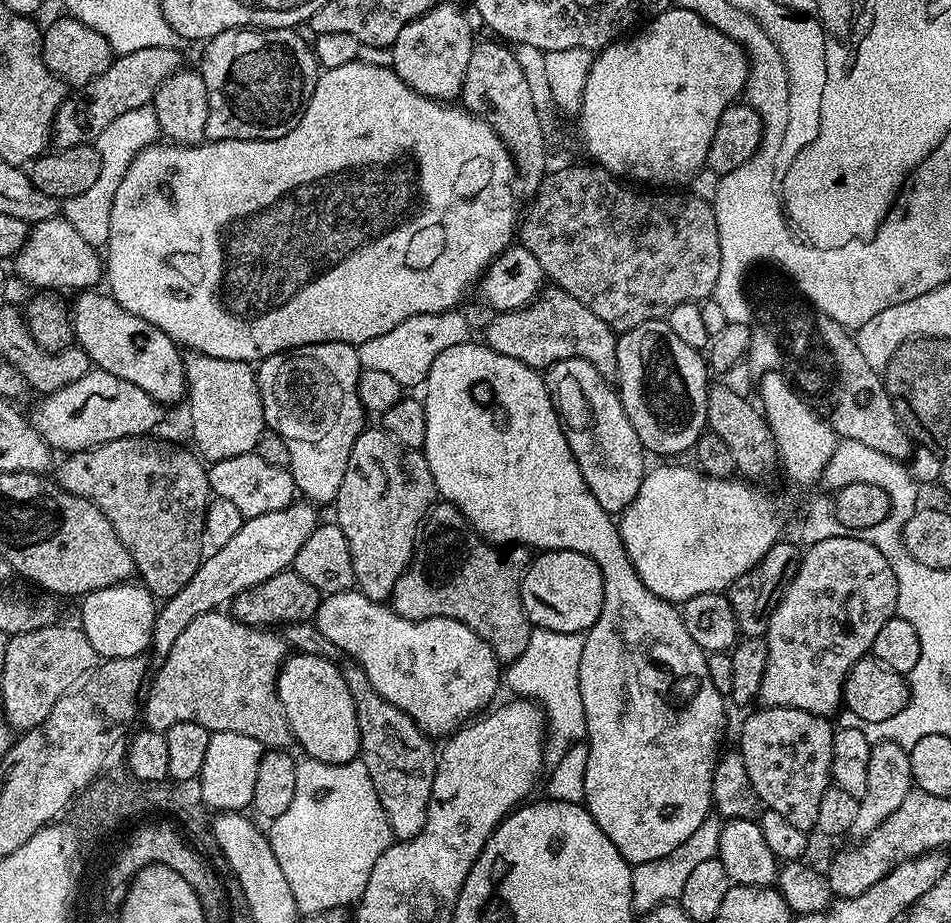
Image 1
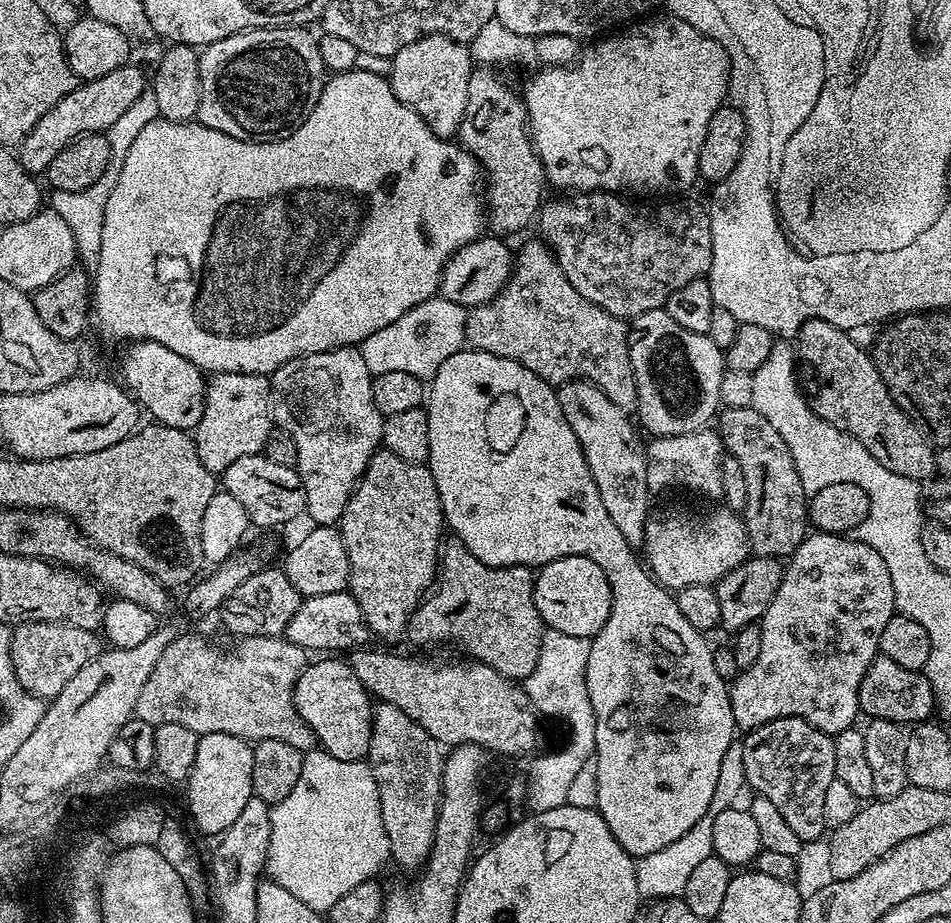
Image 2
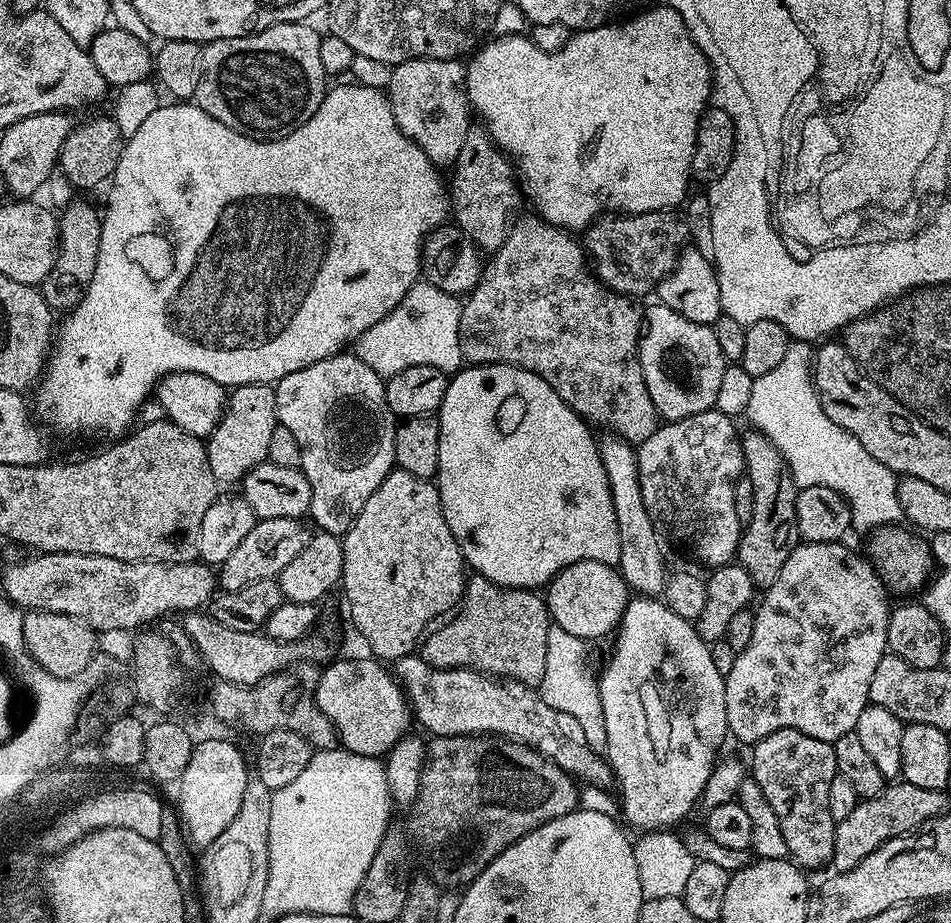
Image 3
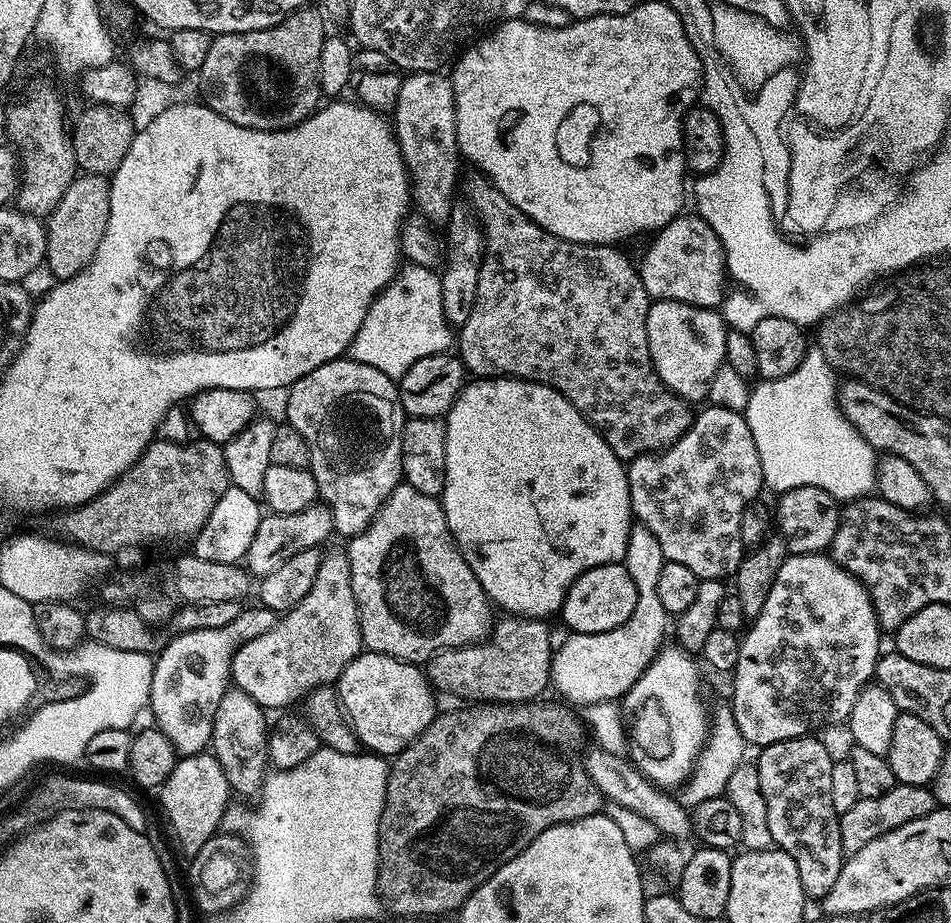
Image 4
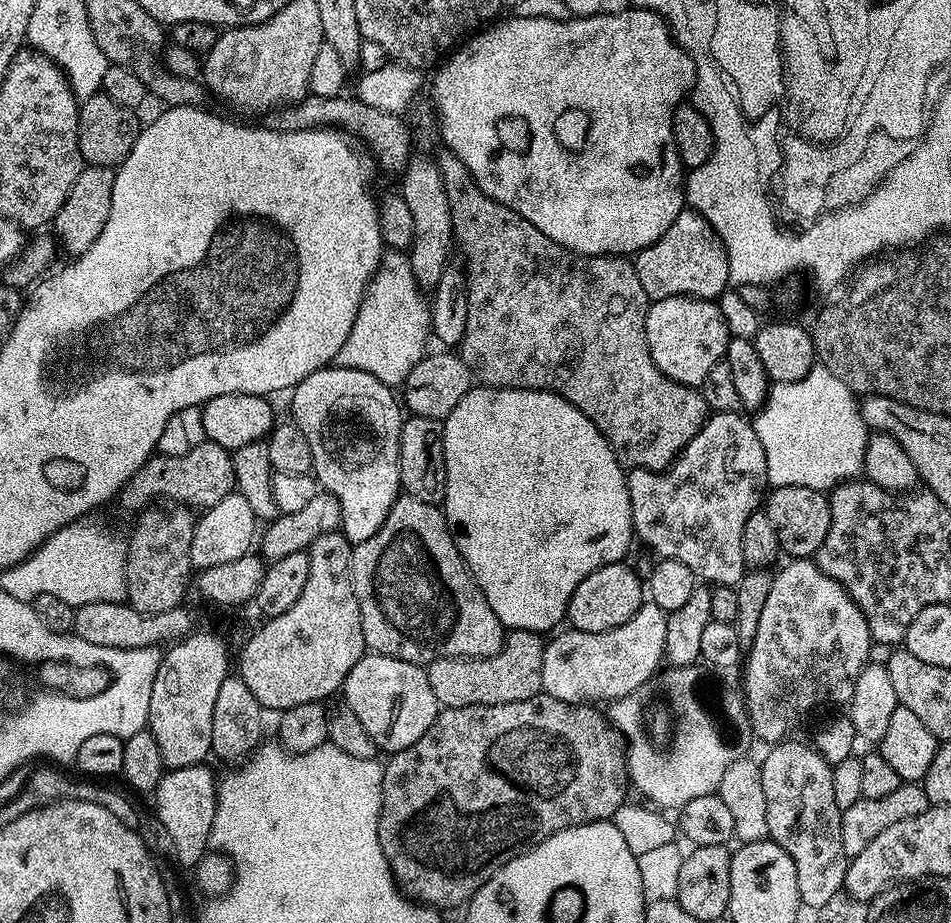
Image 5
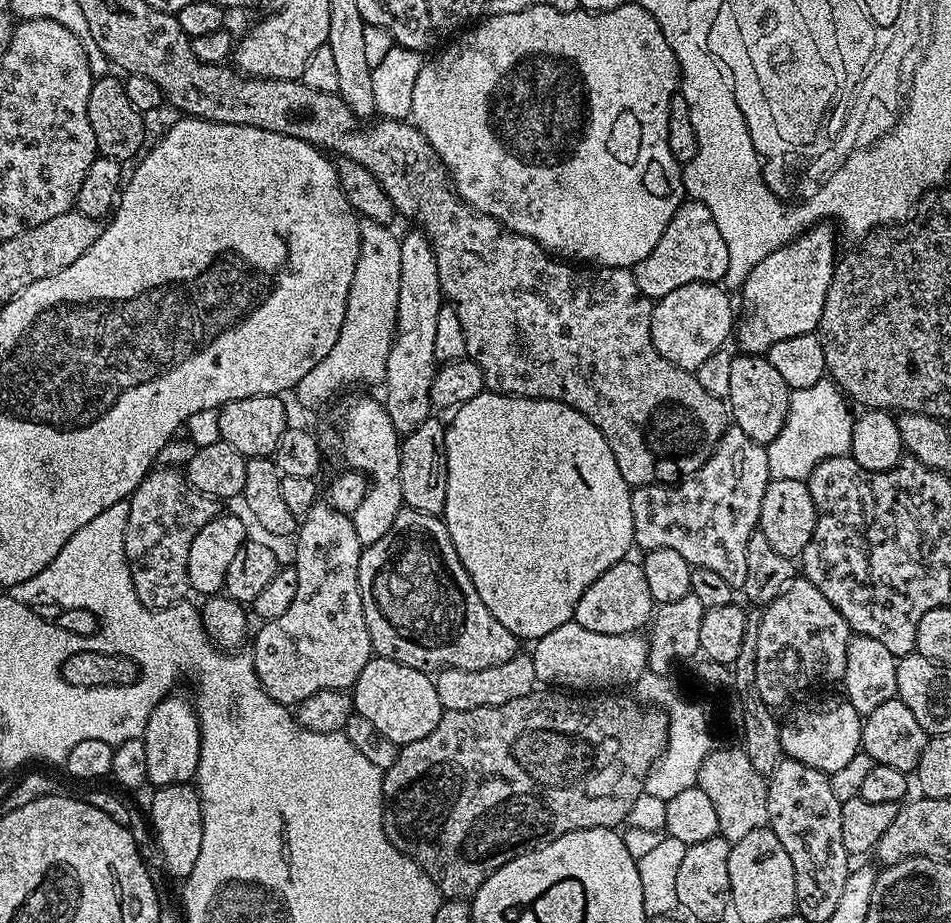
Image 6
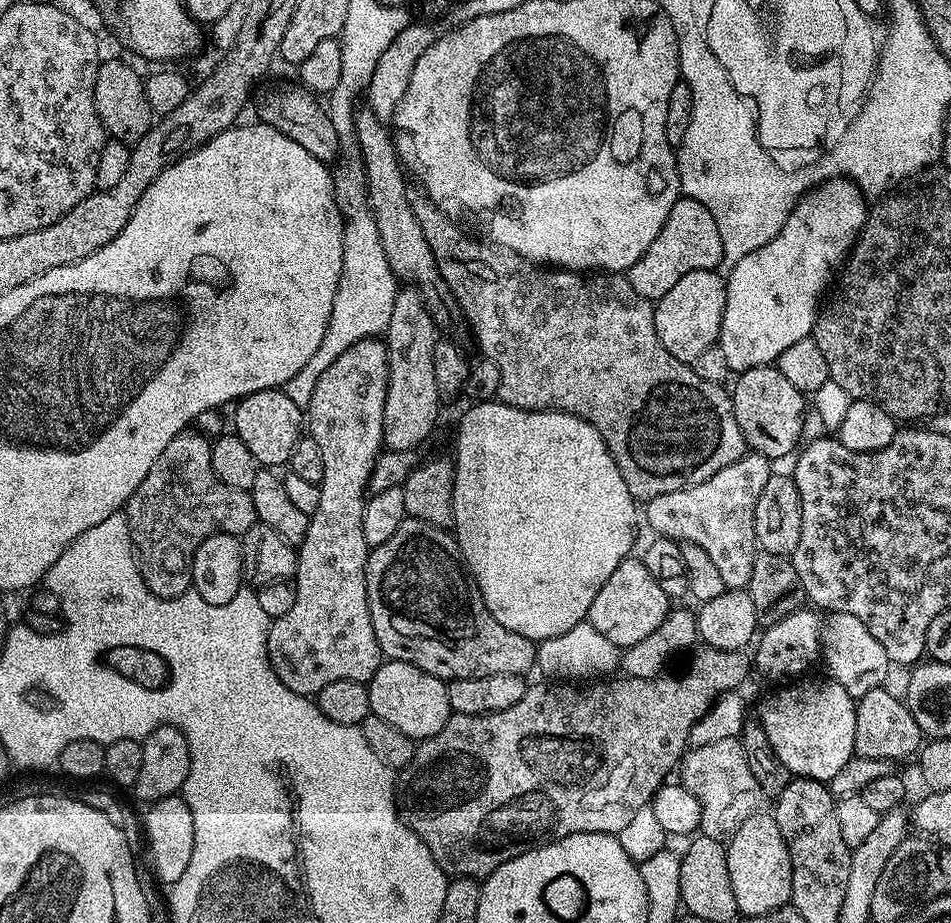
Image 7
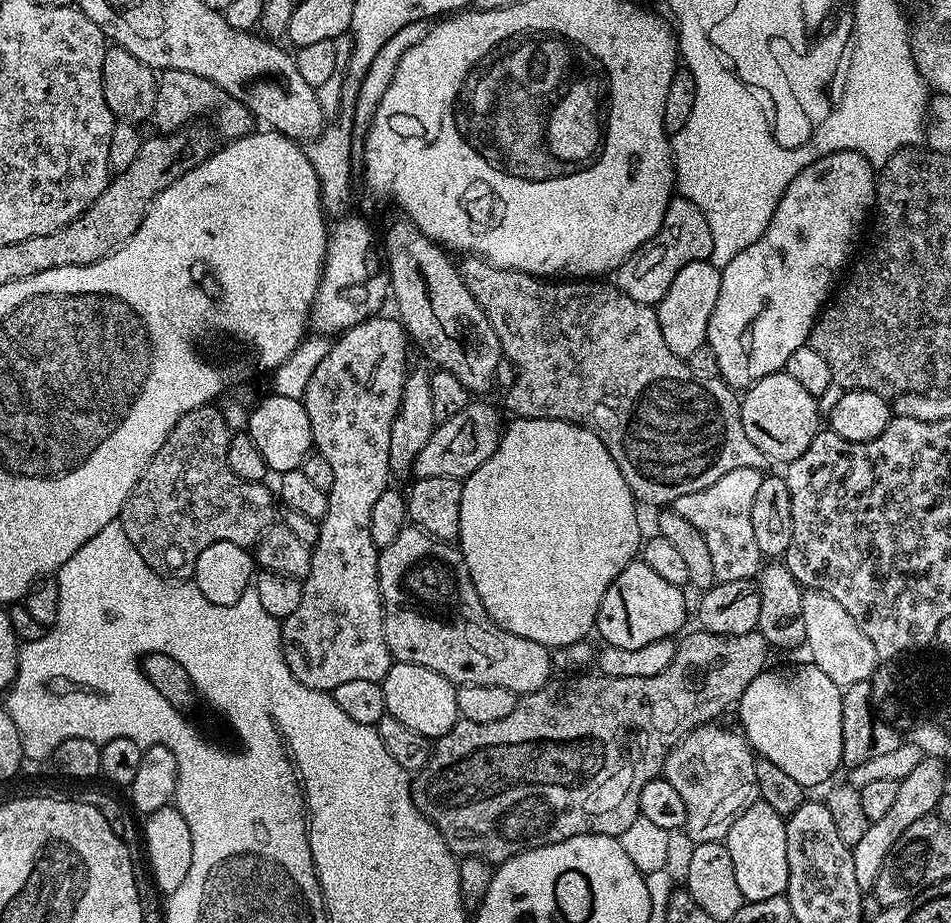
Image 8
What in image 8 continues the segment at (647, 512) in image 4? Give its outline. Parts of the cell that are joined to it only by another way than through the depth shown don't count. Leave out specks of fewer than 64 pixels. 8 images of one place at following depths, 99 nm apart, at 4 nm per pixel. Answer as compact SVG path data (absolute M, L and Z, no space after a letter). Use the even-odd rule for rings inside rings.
M761 469L730 470L730 474L722 474L718 482L706 486L706 490L682 494L682 498L674 501L674 510L682 514L686 522L691 522L702 533L702 538L706 538L717 582L751 580L762 567L762 557L758 550L758 541L754 538L750 513L754 507L754 494L758 494L758 486L762 486L763 481Z

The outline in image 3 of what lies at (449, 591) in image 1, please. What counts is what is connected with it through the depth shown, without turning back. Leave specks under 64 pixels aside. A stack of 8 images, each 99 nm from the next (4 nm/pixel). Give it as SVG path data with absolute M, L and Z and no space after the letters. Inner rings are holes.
M469 575L464 586L464 599L454 615L441 624L444 624L441 628L433 627L423 637L418 648L418 655L430 666L468 668L531 686L543 682L546 638L554 625L548 615L548 601L539 591L503 588L484 576Z

